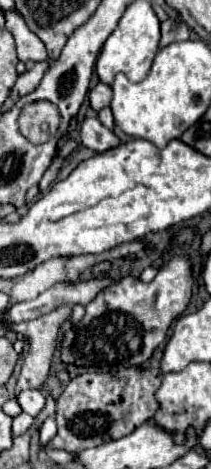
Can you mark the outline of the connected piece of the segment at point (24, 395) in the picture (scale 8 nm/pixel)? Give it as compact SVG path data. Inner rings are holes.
M26 389L26 391L20 391L16 395L16 401L18 401L18 405L22 407L24 413L36 417L42 411L42 407L44 407L46 397L38 389Z

